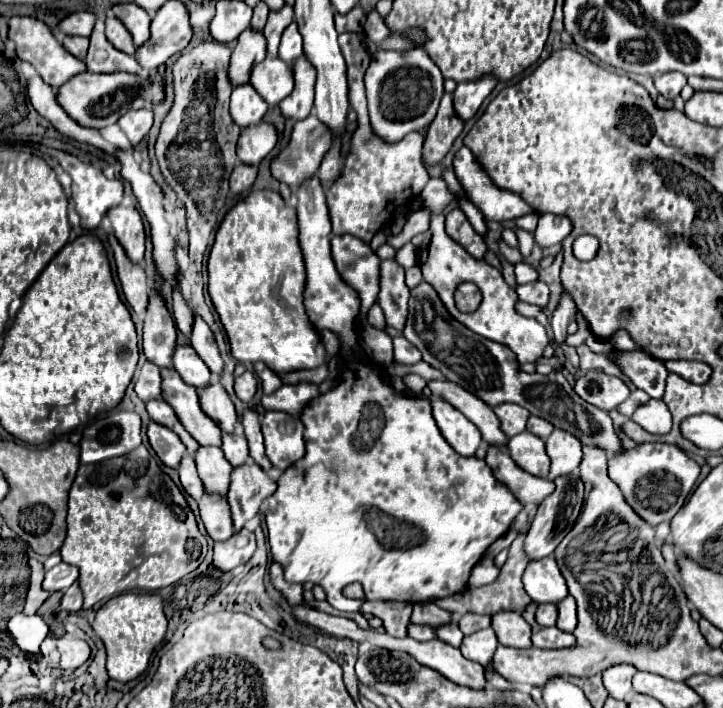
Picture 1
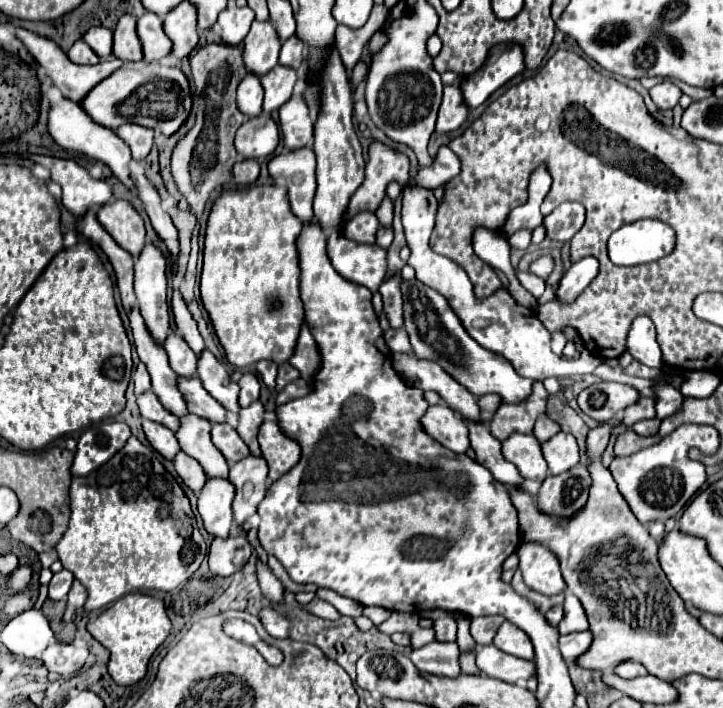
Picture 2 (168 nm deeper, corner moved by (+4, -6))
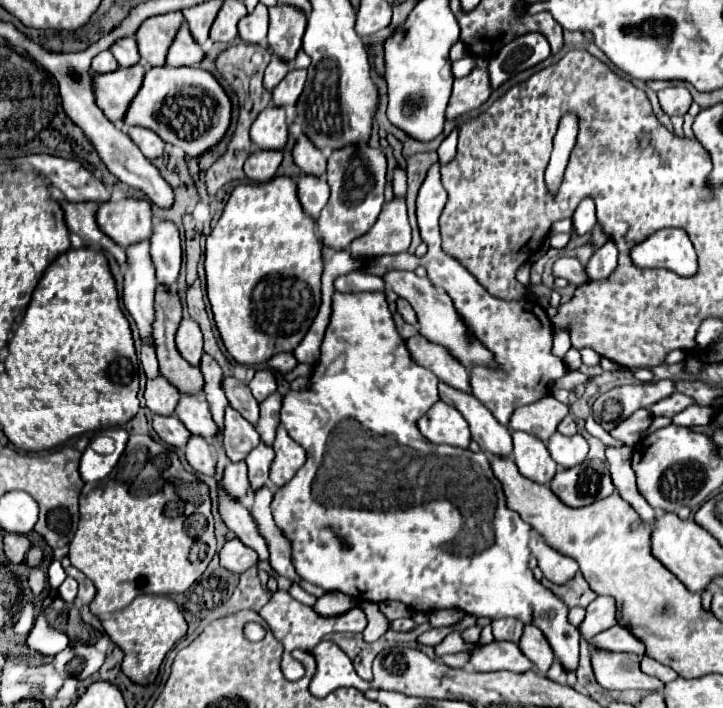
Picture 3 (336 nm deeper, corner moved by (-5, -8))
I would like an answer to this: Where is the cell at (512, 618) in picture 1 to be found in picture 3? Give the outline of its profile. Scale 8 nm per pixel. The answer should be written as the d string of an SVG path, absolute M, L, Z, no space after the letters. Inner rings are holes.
M525 625L523 629L523 635L517 643L521 647L521 653L533 661L533 665L541 671L541 673L547 673L549 665L553 663L553 651L547 643L547 639L543 637L543 633L535 627L535 625Z

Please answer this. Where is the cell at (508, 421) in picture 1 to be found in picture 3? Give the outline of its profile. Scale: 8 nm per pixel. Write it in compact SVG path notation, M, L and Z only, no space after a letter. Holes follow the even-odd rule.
M547 395L545 399L539 399L527 407L521 407L513 411L509 427L513 431L525 431L535 437L539 437L543 443L549 441L549 437L555 433L559 421L569 413L569 407L559 403L553 395Z

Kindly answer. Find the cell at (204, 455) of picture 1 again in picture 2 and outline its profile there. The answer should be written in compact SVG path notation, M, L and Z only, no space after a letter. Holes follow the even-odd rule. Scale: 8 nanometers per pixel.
M198 415L180 417L180 427L176 431L176 439L184 453L194 457L208 477L228 477L228 463L224 455L210 439L212 423Z

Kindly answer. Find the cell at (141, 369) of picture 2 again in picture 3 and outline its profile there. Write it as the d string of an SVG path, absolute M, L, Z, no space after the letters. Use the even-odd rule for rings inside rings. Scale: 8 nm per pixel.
M143 343L141 349L141 363L145 369L145 375L149 379L155 379L159 375L159 367L157 367L157 357L155 357L155 349L149 343Z

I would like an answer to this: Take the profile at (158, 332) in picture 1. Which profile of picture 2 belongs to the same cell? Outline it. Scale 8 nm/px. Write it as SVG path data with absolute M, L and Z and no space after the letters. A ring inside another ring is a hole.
M148 243L136 259L134 269L134 291L138 297L138 307L152 337L156 337L158 343L164 343L170 331L170 309L166 301L168 261L164 251Z

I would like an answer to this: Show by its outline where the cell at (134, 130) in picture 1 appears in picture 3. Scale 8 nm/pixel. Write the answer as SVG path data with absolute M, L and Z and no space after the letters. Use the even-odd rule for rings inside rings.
M129 127L127 135L133 139L133 143L137 143L137 147L141 149L141 153L143 153L149 161L161 157L165 143L163 143L163 139L161 139L159 135L155 135L153 131L149 131L149 129L145 129L145 127Z

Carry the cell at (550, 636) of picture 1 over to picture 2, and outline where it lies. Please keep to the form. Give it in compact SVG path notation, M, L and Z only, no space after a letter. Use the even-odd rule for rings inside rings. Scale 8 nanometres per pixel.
M590 631L562 635L562 637L560 637L560 651L564 653L566 661L574 661L576 657L584 655L584 653L590 649L592 639L594 639L594 637L592 637Z

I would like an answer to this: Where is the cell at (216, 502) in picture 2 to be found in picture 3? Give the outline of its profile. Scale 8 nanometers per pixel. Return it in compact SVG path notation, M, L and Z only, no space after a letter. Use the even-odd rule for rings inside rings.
M245 461L229 463L225 467L225 475L221 475L217 483L219 483L219 489L225 491L225 495L233 495L233 499L243 499L249 491Z

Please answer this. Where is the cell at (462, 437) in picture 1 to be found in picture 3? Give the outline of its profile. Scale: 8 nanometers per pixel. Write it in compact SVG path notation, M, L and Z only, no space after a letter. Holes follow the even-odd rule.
M437 401L419 421L419 431L431 443L445 443L467 449L471 443L471 431L463 415L451 405Z

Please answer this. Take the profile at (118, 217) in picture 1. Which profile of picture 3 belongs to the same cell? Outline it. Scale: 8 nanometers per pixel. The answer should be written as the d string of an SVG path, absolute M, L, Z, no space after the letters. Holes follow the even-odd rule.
M121 199L121 201L105 201L99 205L97 211L97 223L101 231L111 237L121 247L131 247L133 243L141 243L151 239L153 233L153 211L151 203L145 199Z

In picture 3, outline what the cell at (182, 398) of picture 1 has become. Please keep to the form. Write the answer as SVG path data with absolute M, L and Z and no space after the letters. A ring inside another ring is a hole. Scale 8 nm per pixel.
M149 241L127 247L123 305L135 319L143 341L153 341L155 289L157 289L157 281L149 257Z

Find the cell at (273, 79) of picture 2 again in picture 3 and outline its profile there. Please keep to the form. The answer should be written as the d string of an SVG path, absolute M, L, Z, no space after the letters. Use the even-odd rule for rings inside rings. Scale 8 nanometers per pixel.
M291 69L289 75L285 75L285 79L273 89L273 105L277 107L295 105L303 91L305 77L307 77L305 69Z

